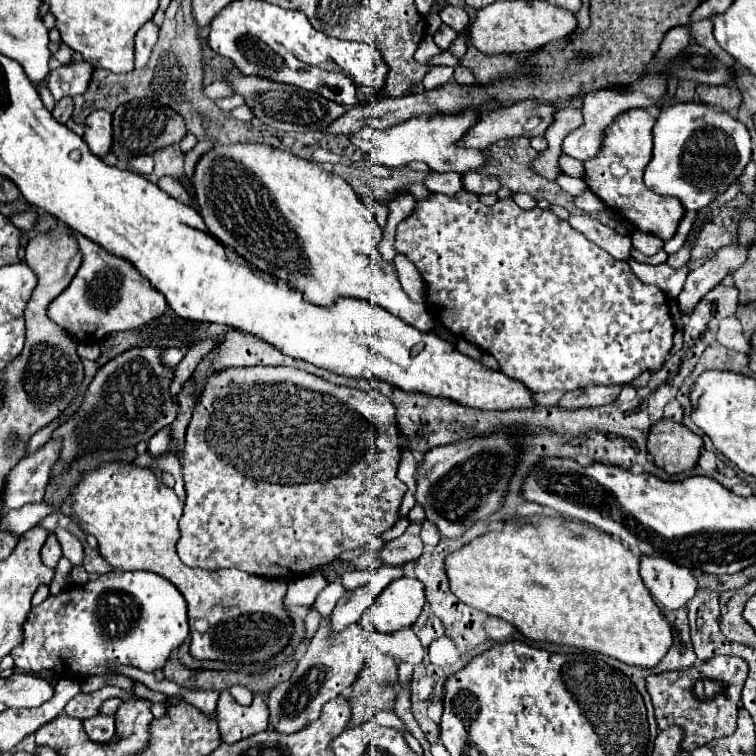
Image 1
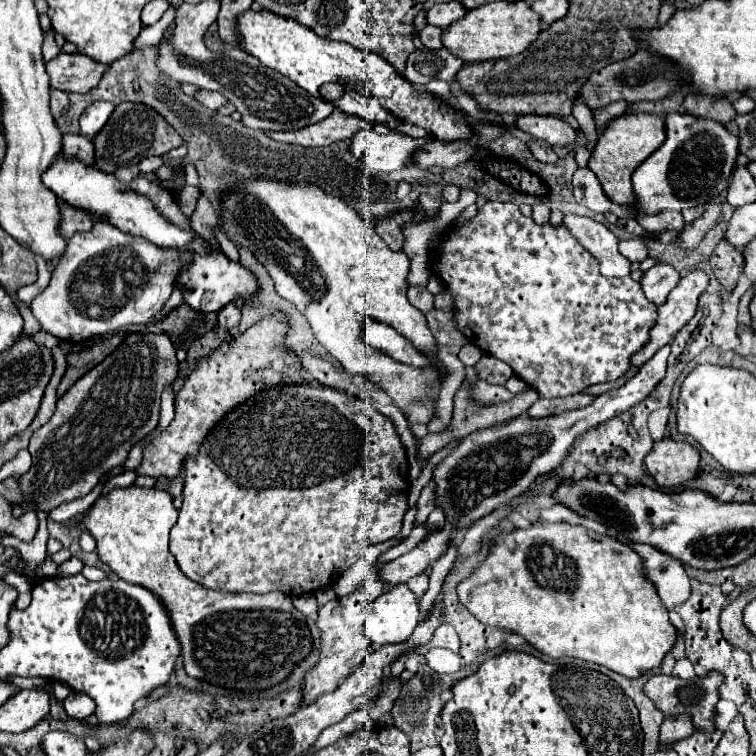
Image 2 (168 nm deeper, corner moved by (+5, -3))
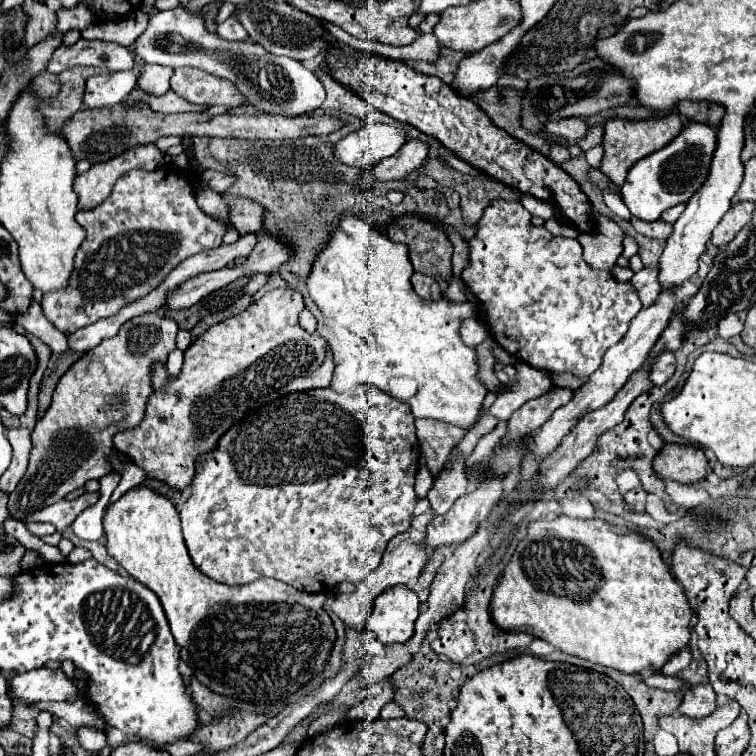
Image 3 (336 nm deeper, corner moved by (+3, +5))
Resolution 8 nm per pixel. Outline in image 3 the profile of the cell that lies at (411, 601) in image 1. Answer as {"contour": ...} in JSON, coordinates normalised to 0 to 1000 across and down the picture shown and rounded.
{"contour":[[[528,774],[507,782],[485,819],[485,832],[491,832],[499,845],[509,853],[536,851],[546,840],[546,827],[554,816],[552,787]]]}

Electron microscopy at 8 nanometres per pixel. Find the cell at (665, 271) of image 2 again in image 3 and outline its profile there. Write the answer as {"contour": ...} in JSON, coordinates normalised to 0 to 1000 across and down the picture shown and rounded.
{"contour":[[[848,356],[835,366],[835,377],[840,380],[840,388],[845,390],[851,406],[864,403],[869,390],[874,388],[874,377],[869,372],[869,356]]]}

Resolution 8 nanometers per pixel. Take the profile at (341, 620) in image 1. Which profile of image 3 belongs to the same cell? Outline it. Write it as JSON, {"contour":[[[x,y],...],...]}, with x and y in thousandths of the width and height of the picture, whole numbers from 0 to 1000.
{"contour":[[[668,631],[665,634],[642,634],[639,639],[634,639],[631,642],[631,647],[626,647],[626,649],[620,649],[618,655],[612,655],[612,657],[607,657],[604,663],[602,663],[602,668],[589,679],[589,681],[578,681],[570,692],[567,692],[567,708],[565,708],[565,718],[567,718],[567,724],[570,726],[575,726],[575,724],[581,724],[581,721],[594,721],[594,718],[602,718],[602,716],[615,716],[615,713],[620,713],[626,705],[628,705],[628,700],[634,700],[639,692],[642,692],[642,687],[644,687],[644,681],[647,681],[647,676],[649,676],[649,671],[655,671],[660,663],[663,663],[663,657],[665,657],[665,636],[668,636]]]}

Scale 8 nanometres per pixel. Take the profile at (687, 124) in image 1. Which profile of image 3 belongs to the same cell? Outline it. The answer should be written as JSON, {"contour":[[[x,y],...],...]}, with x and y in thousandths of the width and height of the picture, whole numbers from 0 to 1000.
{"contour":[[[909,163],[906,171],[885,192],[843,213],[832,224],[829,237],[819,250],[821,263],[832,274],[837,287],[848,292],[869,292],[874,290],[874,282],[880,276],[909,269],[911,261],[935,237],[938,216],[946,200],[946,184],[948,176],[943,168],[935,168],[930,163]]]}

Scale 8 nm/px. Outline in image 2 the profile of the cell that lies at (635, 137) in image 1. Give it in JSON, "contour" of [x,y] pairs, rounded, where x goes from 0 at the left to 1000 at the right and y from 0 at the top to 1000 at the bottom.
{"contour":[[[827,149],[803,163],[800,173],[795,176],[784,205],[779,210],[779,224],[790,231],[800,258],[816,269],[837,274],[837,245],[835,231],[874,189],[880,187],[880,160],[874,152],[858,149]]]}

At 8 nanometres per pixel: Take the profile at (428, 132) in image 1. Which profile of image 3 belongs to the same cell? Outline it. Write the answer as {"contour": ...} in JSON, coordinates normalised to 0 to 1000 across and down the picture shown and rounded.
{"contour":[[[480,165],[478,171],[456,179],[440,194],[443,210],[462,221],[493,221],[501,210],[522,205],[536,189],[536,173],[520,165]]]}

